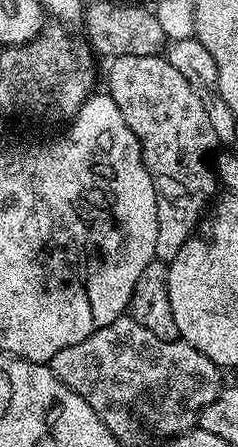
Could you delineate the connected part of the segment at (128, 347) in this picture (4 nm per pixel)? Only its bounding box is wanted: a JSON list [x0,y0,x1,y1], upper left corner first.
[49,313,217,429]

